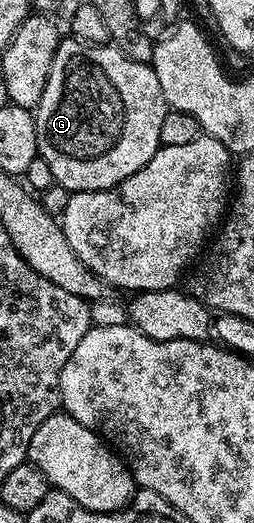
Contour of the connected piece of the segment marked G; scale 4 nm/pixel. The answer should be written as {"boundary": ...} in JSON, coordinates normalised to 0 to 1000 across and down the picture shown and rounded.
{"boundary":[[[260,71],[232,80],[220,109],[205,109],[205,132],[189,140],[189,163],[173,163],[173,185],[157,185],[150,203],[130,207],[134,237],[142,239],[142,270],[161,304],[189,308],[189,323],[205,323],[205,338],[224,356],[280,369],[299,365],[429,365],[461,358],[472,346],[520,338],[638,279],[630,270],[630,239],[657,216],[654,187],[630,170],[630,155],[614,155],[602,126],[551,117],[520,117],[484,98],[445,86],[358,86],[323,76]]]}

